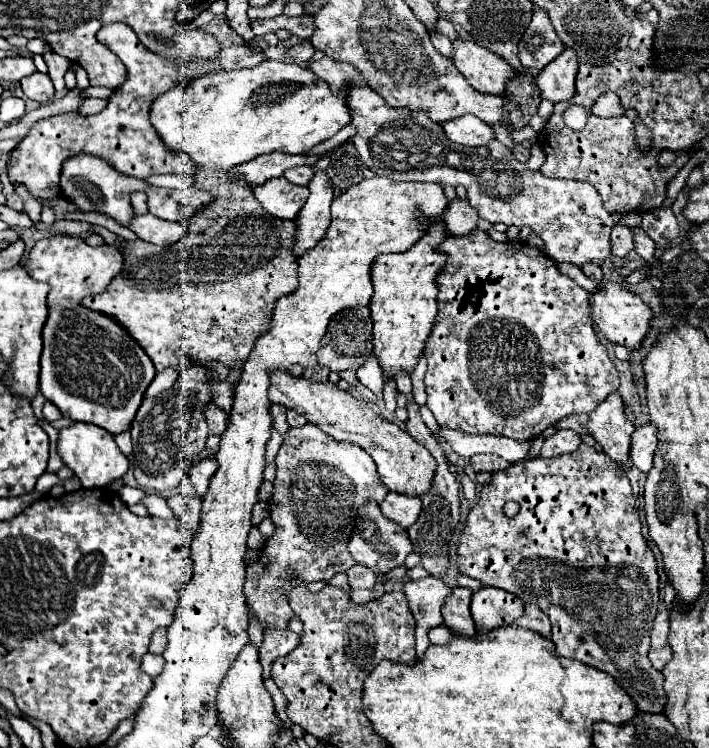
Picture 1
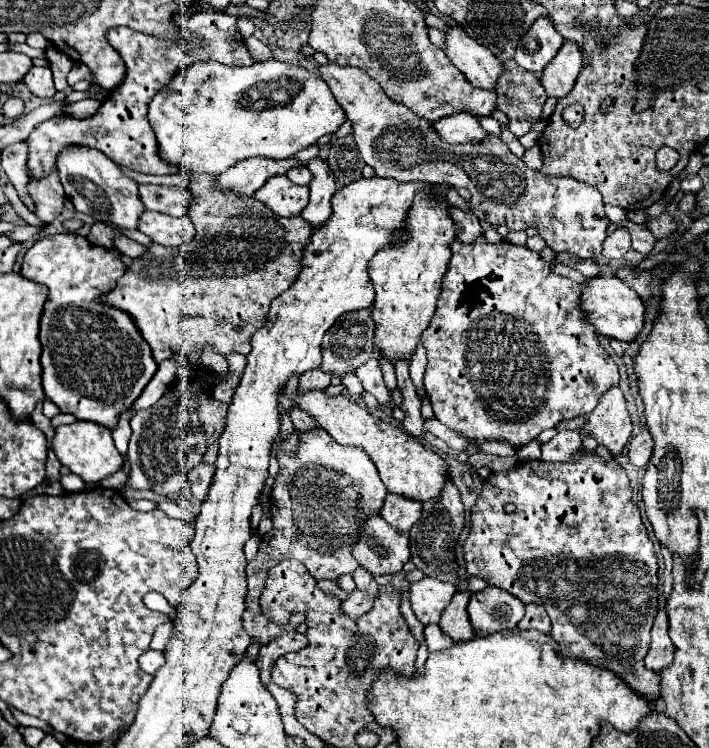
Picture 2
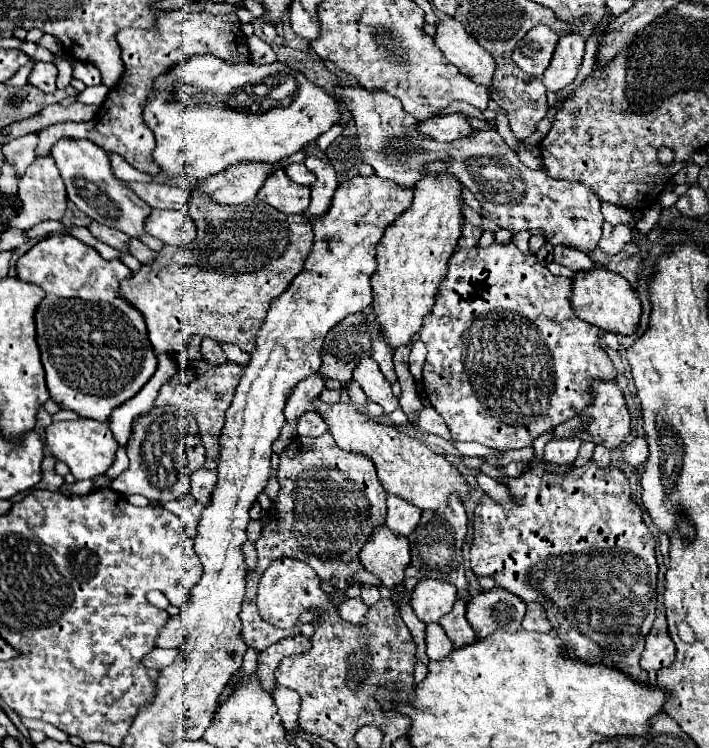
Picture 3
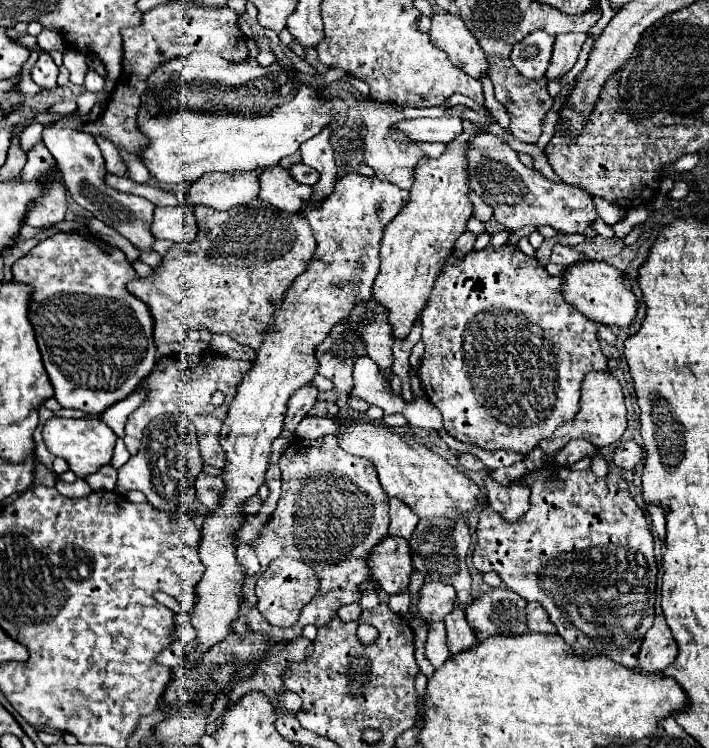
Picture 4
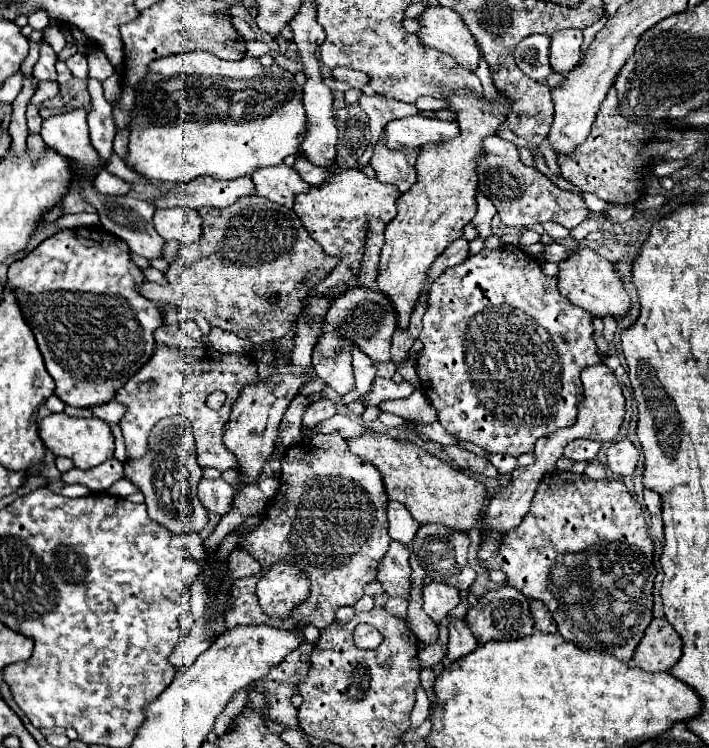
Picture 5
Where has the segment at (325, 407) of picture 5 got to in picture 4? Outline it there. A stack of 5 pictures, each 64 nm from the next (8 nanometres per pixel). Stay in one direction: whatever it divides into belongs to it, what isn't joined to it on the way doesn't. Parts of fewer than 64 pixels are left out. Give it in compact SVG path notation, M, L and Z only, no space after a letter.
M318 400L318 402L314 404L314 408L310 410L310 414L312 414L312 416L330 416L330 418L332 418L332 414L336 414L336 410L338 410L338 406L336 406L336 404Z

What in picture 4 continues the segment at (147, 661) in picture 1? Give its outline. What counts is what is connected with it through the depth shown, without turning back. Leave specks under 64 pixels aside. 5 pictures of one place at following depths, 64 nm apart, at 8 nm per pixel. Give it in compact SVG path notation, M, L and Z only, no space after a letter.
M174 642L172 646L168 646L168 648L160 652L160 656L156 656L156 662L158 664L164 664L168 668L174 668L174 666L178 666L182 662L184 654L190 652L192 648L194 648L194 642L184 647L180 646L180 642Z

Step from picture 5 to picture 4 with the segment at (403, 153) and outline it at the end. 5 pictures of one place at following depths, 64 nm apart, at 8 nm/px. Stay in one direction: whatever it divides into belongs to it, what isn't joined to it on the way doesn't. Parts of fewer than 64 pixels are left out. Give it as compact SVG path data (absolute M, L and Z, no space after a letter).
M380 108L380 110L360 110L360 120L362 126L366 128L364 134L364 162L374 168L376 176L380 180L388 180L392 184L396 184L398 188L410 190L412 182L414 182L414 168L418 164L420 158L430 156L436 158L440 156L440 150L446 148L446 144L414 144L412 140L408 140L408 136L404 136L402 132L396 132L394 124L398 124L400 120L406 120L406 116L398 110L392 108Z

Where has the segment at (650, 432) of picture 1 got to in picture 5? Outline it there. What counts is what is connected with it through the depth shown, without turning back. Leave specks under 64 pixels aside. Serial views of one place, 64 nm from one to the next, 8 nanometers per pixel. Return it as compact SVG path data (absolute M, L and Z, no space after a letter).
M624 438L620 442L614 442L608 448L608 470L616 476L630 478L636 470L638 456L640 456L638 448L628 438Z

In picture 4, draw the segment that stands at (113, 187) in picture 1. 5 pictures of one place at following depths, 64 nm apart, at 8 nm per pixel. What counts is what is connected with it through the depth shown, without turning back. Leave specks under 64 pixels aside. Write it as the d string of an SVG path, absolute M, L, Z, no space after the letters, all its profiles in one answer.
M64 120L64 122L52 124L50 128L44 128L44 134L42 134L46 148L56 158L56 168L60 170L64 186L68 188L72 200L78 206L82 206L84 210L88 210L94 218L104 222L106 226L118 230L138 250L152 250L150 246L154 242L154 236L150 234L150 224L152 224L154 206L140 196L124 194L124 192L112 190L104 184L104 176L108 174L104 156L98 148L96 140L90 134L78 130L80 126L82 126L82 122L78 122L78 120Z

